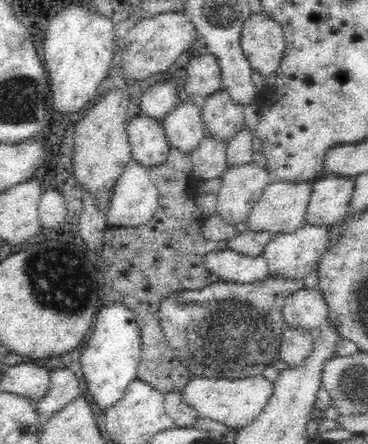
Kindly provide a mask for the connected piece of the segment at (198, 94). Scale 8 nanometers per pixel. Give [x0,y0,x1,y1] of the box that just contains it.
[184,52,223,100]

